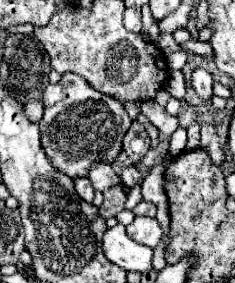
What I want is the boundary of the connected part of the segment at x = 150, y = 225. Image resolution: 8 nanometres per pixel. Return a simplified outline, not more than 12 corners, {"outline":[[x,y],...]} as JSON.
{"outline":[[136,217],[126,233],[136,243],[156,247],[162,237],[160,223]]}

